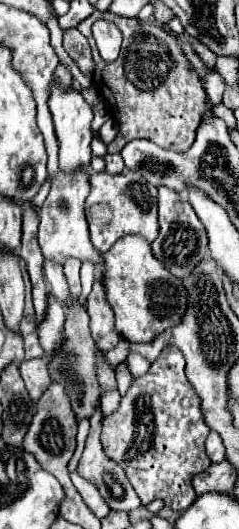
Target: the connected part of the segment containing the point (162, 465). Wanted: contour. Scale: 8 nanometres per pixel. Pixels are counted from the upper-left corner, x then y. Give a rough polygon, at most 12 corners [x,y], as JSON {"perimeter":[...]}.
{"perimeter":[[179,348],[103,416],[143,504],[183,512],[211,466]]}

